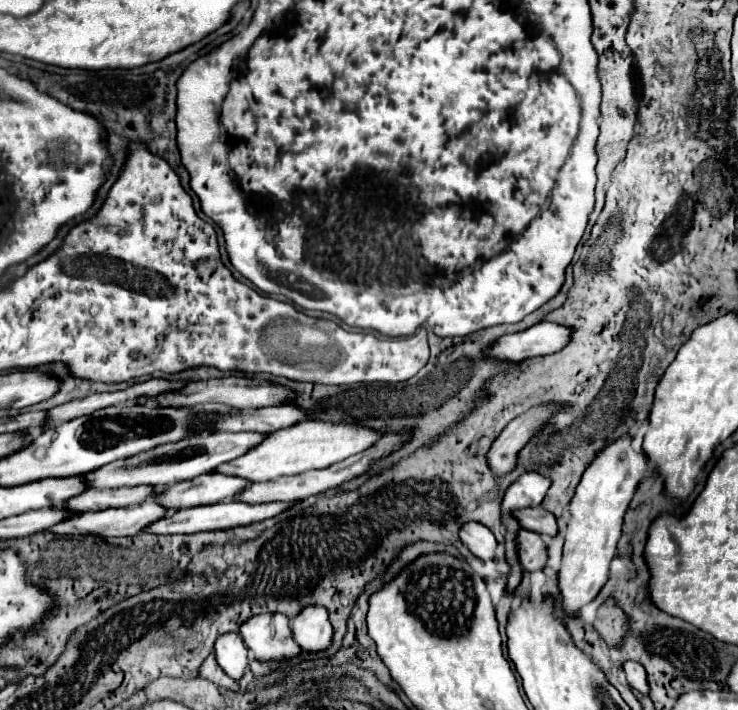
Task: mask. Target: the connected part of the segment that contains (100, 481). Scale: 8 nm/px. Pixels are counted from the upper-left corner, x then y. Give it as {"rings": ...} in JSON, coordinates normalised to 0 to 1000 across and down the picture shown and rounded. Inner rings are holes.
{"rings":[[[294,608],[283,614],[245,620],[240,625],[224,625],[202,637],[191,637],[186,642],[178,642],[175,648],[145,654],[145,659],[121,665],[115,670],[126,670],[126,687],[164,687],[164,685],[191,685],[191,682],[226,685],[240,676],[259,676],[264,670],[289,665],[297,654],[313,651],[335,639],[340,631],[351,628],[359,617],[362,614],[354,608]]]}

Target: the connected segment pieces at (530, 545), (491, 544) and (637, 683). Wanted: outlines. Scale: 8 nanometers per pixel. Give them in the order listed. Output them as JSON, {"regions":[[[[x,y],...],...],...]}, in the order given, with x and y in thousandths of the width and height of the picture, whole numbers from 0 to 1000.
{"regions":[[[[703,746],[701,752],[701,777],[703,777],[703,792],[709,797],[709,803],[714,806],[725,806],[725,803],[736,803],[741,794],[741,769],[736,763],[736,758],[728,749],[720,746]]],[[[636,735],[625,744],[622,749],[625,763],[638,775],[641,783],[646,783],[649,789],[668,789],[671,786],[671,775],[673,775],[673,761],[668,755],[668,749],[646,735]]],[[[850,930],[844,932],[841,944],[847,946],[847,955],[850,955],[850,963],[871,977],[879,975],[879,963],[877,963],[877,946],[874,941],[866,935],[866,932],[858,932],[858,930]]]]}

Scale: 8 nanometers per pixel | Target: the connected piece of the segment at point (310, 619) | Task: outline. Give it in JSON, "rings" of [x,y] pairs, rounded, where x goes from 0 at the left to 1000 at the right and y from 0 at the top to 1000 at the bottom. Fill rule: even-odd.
{"rings":[[[413,856],[408,868],[397,873],[397,901],[413,918],[438,918],[449,910],[451,885],[446,879],[440,856]]]}

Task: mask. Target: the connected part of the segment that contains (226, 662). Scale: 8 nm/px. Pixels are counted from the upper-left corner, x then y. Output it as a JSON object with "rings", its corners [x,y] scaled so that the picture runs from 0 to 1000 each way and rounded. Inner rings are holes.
{"rings":[[[310,890],[308,896],[297,896],[291,904],[291,927],[302,946],[318,961],[327,961],[337,941],[337,915],[332,913],[327,893]]]}

